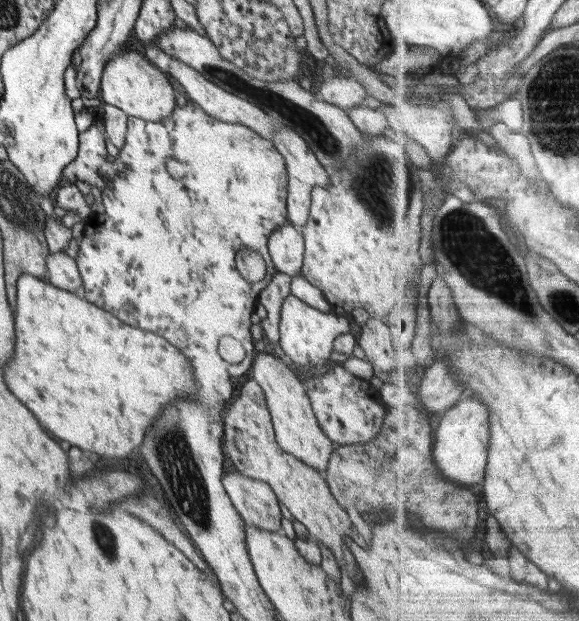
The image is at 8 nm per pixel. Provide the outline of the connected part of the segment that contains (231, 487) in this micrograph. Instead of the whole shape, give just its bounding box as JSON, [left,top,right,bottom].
[221,470,282,531]

